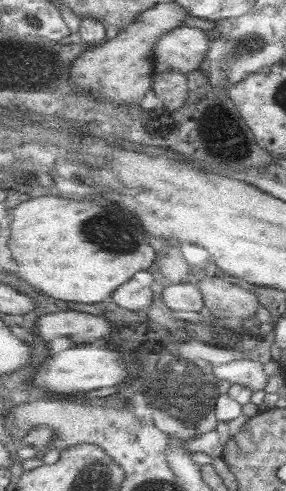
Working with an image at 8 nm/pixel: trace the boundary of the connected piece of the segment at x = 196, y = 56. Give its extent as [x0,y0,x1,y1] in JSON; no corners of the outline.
[154,27,212,75]

